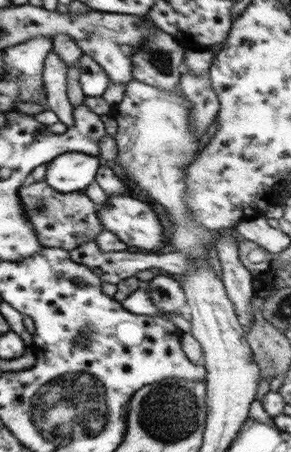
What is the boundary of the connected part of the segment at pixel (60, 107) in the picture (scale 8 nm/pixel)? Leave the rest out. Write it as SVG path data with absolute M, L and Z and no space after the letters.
M54 51L46 55L43 67L43 82L47 93L48 110L54 111L59 121L69 128L74 125L73 106L66 96L67 63Z

